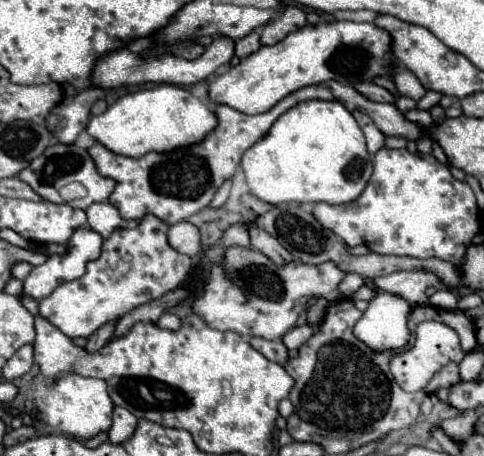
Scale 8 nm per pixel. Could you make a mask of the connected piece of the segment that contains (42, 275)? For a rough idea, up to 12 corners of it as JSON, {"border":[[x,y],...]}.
{"border":[[75,229],[63,255],[49,255],[23,281],[41,301],[61,283],[83,277],[99,257],[101,237]]}

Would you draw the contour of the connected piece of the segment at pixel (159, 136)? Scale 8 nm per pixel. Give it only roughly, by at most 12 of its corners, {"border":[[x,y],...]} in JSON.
{"border":[[183,87],[127,93],[87,133],[117,155],[197,145],[217,113]]}

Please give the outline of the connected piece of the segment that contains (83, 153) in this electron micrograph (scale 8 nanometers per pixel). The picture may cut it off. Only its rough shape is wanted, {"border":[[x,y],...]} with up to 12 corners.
{"border":[[51,143],[17,175],[45,201],[63,203],[71,181],[87,187],[75,209],[107,201],[115,181],[101,177],[77,145]]}

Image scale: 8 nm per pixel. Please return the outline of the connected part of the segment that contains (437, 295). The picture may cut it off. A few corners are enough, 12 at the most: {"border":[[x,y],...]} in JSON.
{"border":[[447,287],[435,291],[429,303],[437,309],[457,309],[457,297]]}

